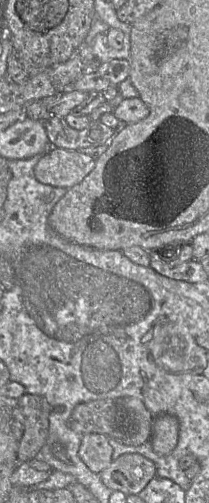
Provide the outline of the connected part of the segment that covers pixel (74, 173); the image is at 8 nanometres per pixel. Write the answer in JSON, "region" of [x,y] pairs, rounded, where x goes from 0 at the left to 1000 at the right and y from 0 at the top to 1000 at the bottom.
{"region":[[[239,292],[167,328],[163,346],[191,364],[330,376],[378,366],[450,334],[455,318],[383,306],[373,298]]]}

